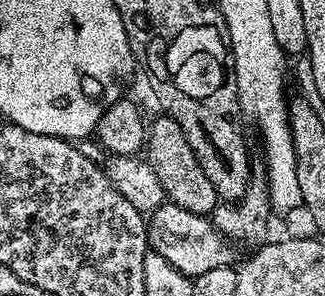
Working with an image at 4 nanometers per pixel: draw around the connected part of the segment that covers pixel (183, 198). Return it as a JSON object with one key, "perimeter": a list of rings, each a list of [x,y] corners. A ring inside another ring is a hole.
{"perimeter":[[[160,114],[157,117],[154,122],[149,123],[144,147],[144,154],[152,172],[158,177],[169,201],[196,215],[211,215],[220,202],[212,182],[204,175],[204,170],[196,160],[195,153],[192,152],[180,126],[166,115]]]}

